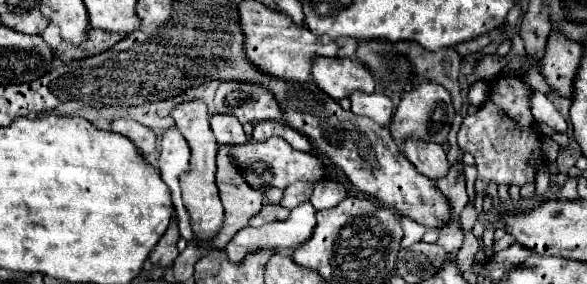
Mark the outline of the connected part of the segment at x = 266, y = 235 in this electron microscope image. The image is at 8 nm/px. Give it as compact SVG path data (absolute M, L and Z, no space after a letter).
M304 202L304 204L296 206L296 208L292 208L290 216L288 216L286 220L282 220L282 222L264 224L264 226L260 226L260 228L252 228L252 226L242 228L242 230L228 242L228 246L224 248L224 252L226 252L226 256L228 256L228 260L230 260L232 264L240 264L248 254L256 254L256 252L260 252L260 250L274 250L274 248L276 248L276 250L294 250L294 248L298 248L300 244L304 244L306 240L310 240L314 226L316 226L316 210L314 210L314 206L312 206L310 202Z

